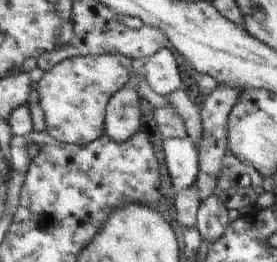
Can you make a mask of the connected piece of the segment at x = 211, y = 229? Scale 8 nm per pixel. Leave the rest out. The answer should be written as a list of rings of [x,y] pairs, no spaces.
[[[209,196],[199,202],[199,210],[195,214],[195,228],[201,234],[201,240],[205,242],[215,242],[217,238],[223,236],[225,228],[229,226],[227,220],[227,206],[217,198]]]

